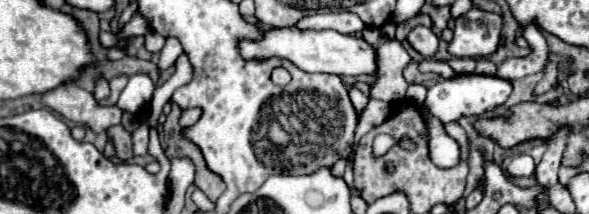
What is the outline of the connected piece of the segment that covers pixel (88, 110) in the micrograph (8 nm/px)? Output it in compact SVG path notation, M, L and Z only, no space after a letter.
M65 83L41 95L39 99L43 105L51 107L53 111L59 111L59 115L63 115L65 119L85 125L93 133L103 133L109 127L117 125L117 119L121 119L119 107L99 105L93 93L77 87L75 83Z

